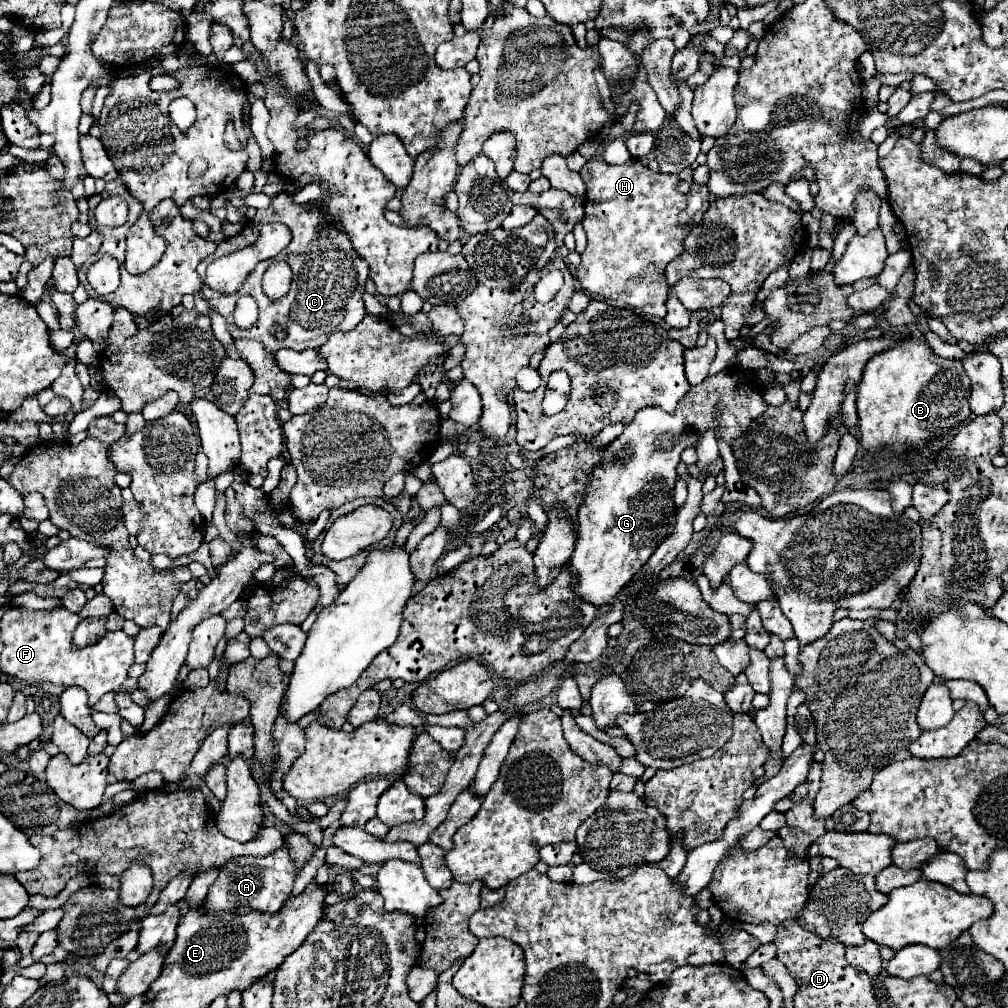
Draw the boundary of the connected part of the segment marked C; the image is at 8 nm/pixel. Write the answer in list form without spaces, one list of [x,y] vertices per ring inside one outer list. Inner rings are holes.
[[[282,191],[272,199],[272,207],[268,211],[258,211],[252,221],[270,223],[270,219],[286,225],[292,231],[292,241],[288,243],[288,247],[276,259],[260,263],[252,271],[252,275],[248,275],[246,283],[242,285],[242,289],[238,289],[238,293],[222,295],[202,285],[200,295],[208,301],[212,309],[216,309],[228,321],[228,331],[234,339],[262,339],[264,349],[268,353],[274,353],[276,349],[284,347],[294,351],[320,349],[332,331],[354,329],[364,319],[366,309],[362,293],[364,281],[368,279],[368,263],[358,257],[358,253],[352,249],[350,239],[342,233],[336,221],[324,217],[316,201],[308,205],[294,205],[290,195]],[[274,261],[286,261],[294,273],[290,291],[280,299],[266,297],[260,285],[266,267]],[[242,295],[254,297],[260,309],[260,317],[250,329],[238,329],[232,321],[232,311]]]

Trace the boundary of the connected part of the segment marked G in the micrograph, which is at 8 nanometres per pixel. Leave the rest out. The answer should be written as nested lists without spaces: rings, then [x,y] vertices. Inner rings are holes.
[[[718,373],[714,377],[706,377],[700,385],[692,387],[690,393],[680,401],[676,411],[672,415],[664,413],[662,409],[656,407],[644,407],[636,413],[632,423],[626,425],[620,437],[616,437],[608,447],[602,451],[602,461],[592,469],[590,481],[584,485],[586,495],[582,497],[582,503],[578,507],[578,537],[576,545],[572,551],[572,557],[568,565],[572,571],[578,575],[576,581],[576,593],[590,601],[592,605],[600,607],[604,603],[610,603],[616,593],[638,573],[638,569],[650,559],[650,555],[656,551],[656,545],[664,541],[668,533],[668,521],[674,517],[676,505],[672,501],[672,491],[676,483],[676,465],[680,461],[680,453],[686,447],[694,447],[696,443],[696,433],[700,429],[716,429],[716,437],[726,439],[732,443],[756,417],[764,413],[768,407],[762,401],[760,387],[748,385],[752,377],[748,375],[732,375],[728,373]],[[720,409],[720,421],[712,421],[712,411]]]

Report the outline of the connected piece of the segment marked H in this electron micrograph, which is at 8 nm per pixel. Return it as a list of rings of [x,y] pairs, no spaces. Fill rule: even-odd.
[[[594,157],[594,159],[590,159],[590,161],[582,167],[580,175],[582,175],[582,179],[584,179],[586,185],[588,185],[588,189],[586,189],[586,201],[584,201],[584,213],[586,213],[586,215],[584,215],[584,221],[582,221],[584,231],[586,231],[586,237],[588,237],[588,245],[586,245],[584,253],[582,253],[582,263],[580,263],[578,271],[576,271],[576,277],[578,277],[578,281],[580,281],[580,285],[582,285],[582,289],[584,289],[588,295],[598,295],[598,297],[602,297],[602,299],[606,299],[606,301],[616,301],[616,303],[610,303],[610,305],[614,305],[614,307],[632,309],[632,311],[638,313],[638,315],[652,315],[652,317],[660,317],[660,319],[662,319],[664,313],[666,313],[664,301],[666,301],[668,289],[670,289],[668,283],[666,283],[666,279],[664,279],[664,269],[666,269],[666,265],[668,265],[676,255],[682,253],[682,239],[684,239],[684,233],[686,233],[686,227],[680,223],[680,213],[688,207],[690,195],[702,193],[704,187],[702,187],[702,185],[696,185],[696,183],[692,181],[692,169],[684,169],[684,171],[678,173],[678,175],[666,175],[666,173],[656,173],[656,171],[652,171],[650,167],[642,165],[638,159],[630,159],[630,161],[626,161],[624,165],[608,165],[602,157]],[[678,181],[690,181],[690,183],[692,183],[692,193],[690,193],[690,195],[680,193],[680,191],[676,189],[676,183],[678,183]]]

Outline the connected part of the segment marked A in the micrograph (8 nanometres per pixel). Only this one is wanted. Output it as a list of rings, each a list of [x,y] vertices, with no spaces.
[[[284,843],[270,855],[264,857],[236,857],[236,861],[228,861],[218,879],[212,883],[206,907],[210,913],[214,911],[232,911],[232,913],[248,913],[248,911],[264,911],[276,913],[284,901],[290,897],[296,879],[296,863],[290,857],[290,849]]]

